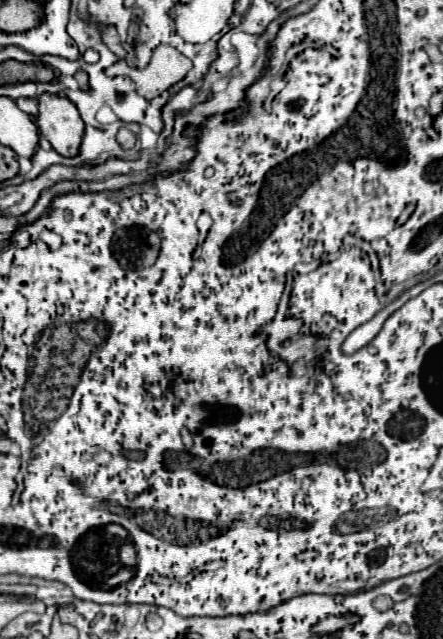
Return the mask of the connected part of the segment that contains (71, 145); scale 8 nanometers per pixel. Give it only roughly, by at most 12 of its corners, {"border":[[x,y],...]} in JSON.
{"border":[[51,93],[37,99],[35,123],[63,157],[75,157],[83,137],[77,107]]}

